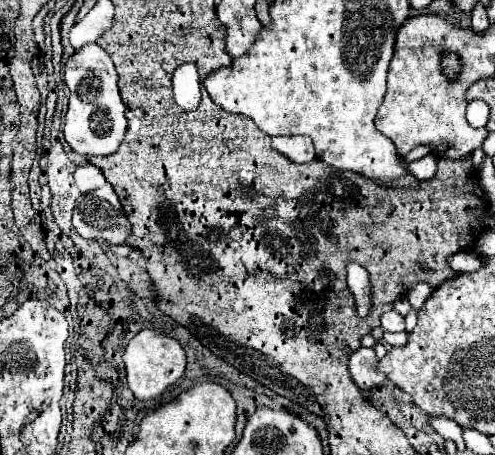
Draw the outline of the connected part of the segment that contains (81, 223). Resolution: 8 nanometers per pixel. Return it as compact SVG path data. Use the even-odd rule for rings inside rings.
M110 183L78 197L72 225L82 237L108 245L120 245L130 235L130 223Z

